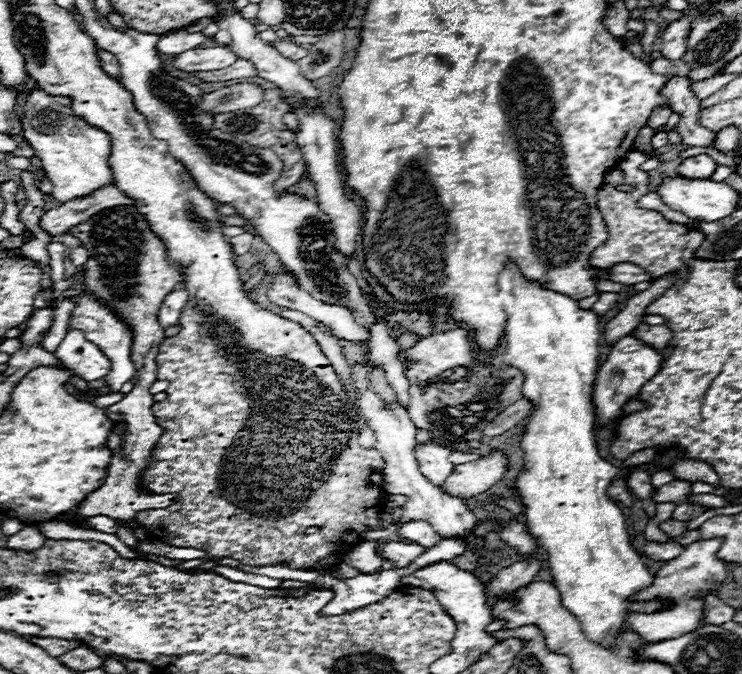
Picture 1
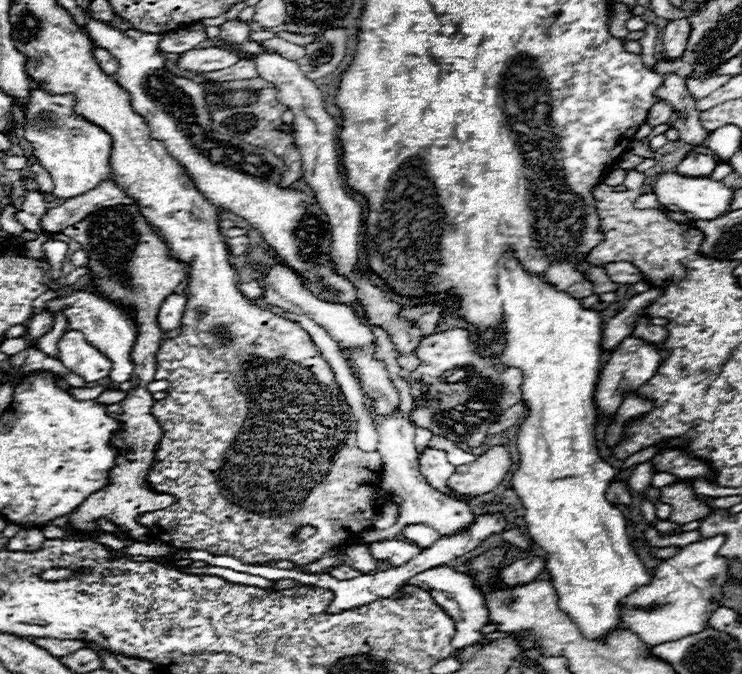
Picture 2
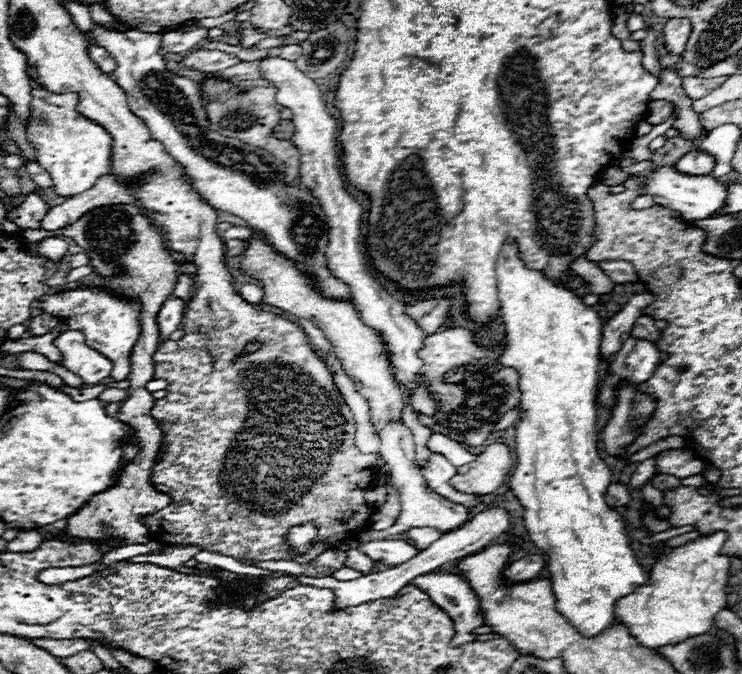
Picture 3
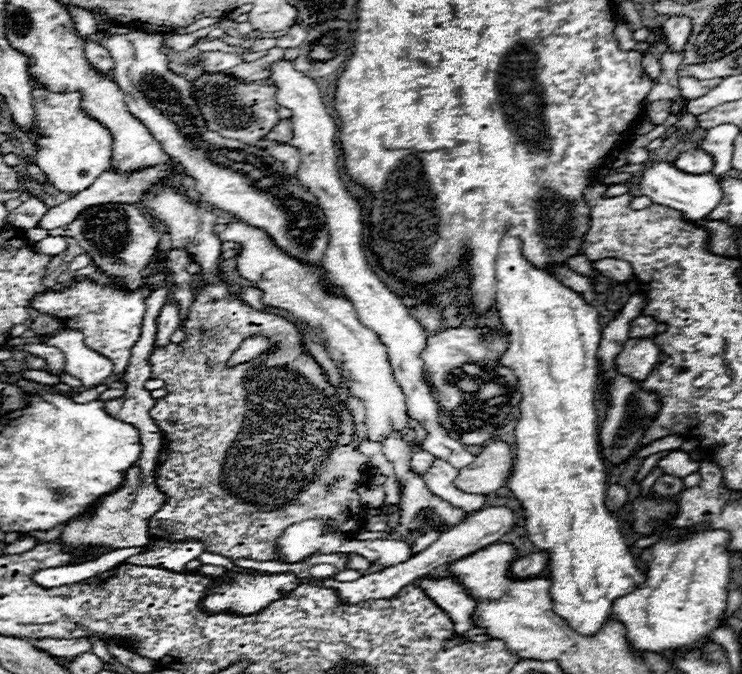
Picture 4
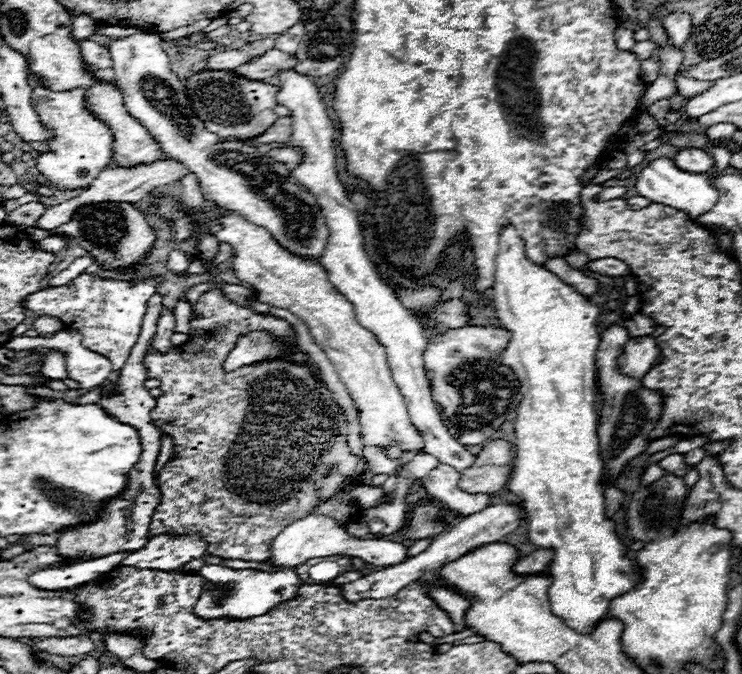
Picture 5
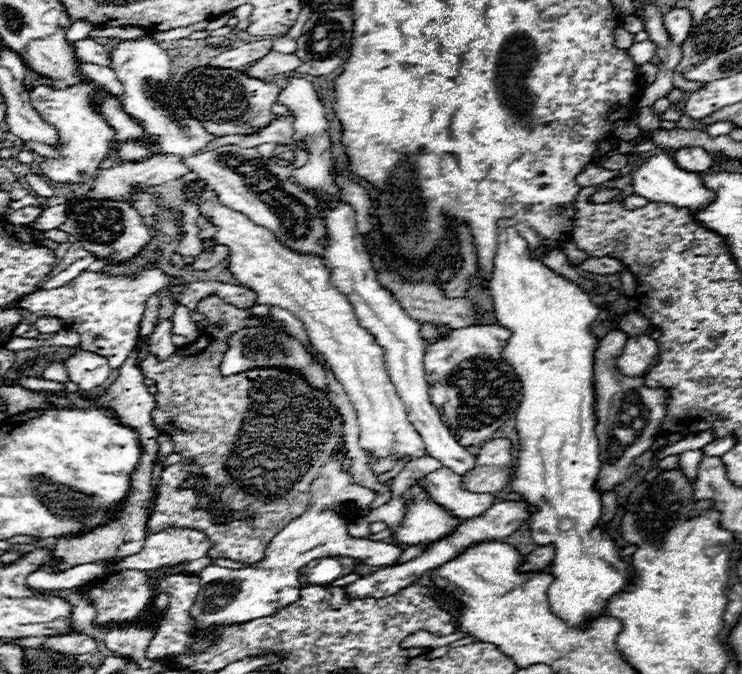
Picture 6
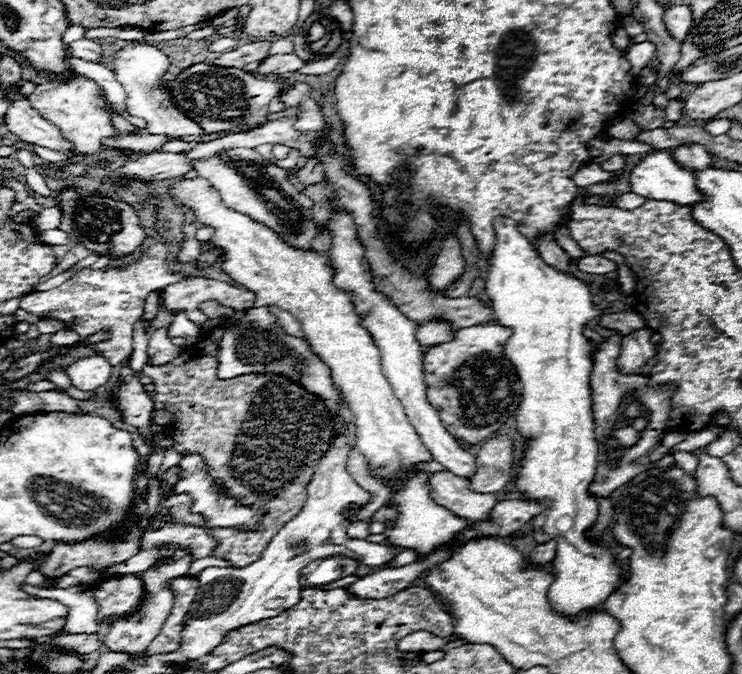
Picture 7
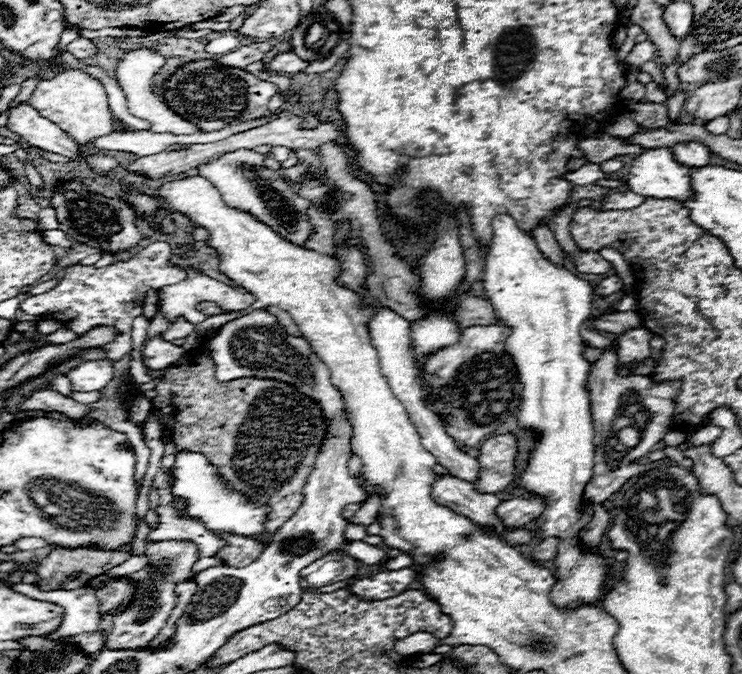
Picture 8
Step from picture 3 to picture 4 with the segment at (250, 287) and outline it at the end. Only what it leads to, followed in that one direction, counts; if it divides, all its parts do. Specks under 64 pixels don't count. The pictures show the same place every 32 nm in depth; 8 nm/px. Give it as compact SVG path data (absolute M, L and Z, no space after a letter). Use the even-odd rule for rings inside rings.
M242 286L242 294L246 304L252 304L252 308L260 308L264 310L264 302L262 302L262 290L256 286Z

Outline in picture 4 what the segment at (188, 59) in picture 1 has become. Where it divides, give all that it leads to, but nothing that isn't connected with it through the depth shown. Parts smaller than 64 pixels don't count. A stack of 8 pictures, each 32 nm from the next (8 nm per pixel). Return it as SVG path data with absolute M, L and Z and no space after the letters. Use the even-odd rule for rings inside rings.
M202 52L196 58L196 62L202 64L204 72L222 72L240 64L242 58L238 54L228 54L228 52Z

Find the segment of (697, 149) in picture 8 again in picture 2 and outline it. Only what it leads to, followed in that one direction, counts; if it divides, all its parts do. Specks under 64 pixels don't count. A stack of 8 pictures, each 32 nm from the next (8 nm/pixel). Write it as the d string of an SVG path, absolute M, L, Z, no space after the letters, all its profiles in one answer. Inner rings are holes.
M692 154L682 158L682 162L678 164L678 174L684 176L694 176L694 178L708 178L716 168L716 160L712 156L706 154Z

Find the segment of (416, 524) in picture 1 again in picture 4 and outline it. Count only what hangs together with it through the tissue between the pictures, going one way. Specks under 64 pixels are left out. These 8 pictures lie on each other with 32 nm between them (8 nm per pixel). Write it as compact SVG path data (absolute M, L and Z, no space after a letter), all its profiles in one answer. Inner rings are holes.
M432 528L426 530L426 532L412 530L410 536L412 536L412 548L414 548L414 552L420 552L420 550L424 550L428 544L432 544L432 542L440 536L440 532L436 532L436 530L432 530Z

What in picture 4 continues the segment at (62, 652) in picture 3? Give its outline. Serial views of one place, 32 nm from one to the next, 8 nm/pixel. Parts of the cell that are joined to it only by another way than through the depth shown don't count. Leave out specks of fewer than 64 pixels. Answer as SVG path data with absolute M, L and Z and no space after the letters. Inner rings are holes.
M40 638L40 640L30 640L36 648L44 648L44 652L60 658L72 658L82 652L90 652L92 644L88 638Z

